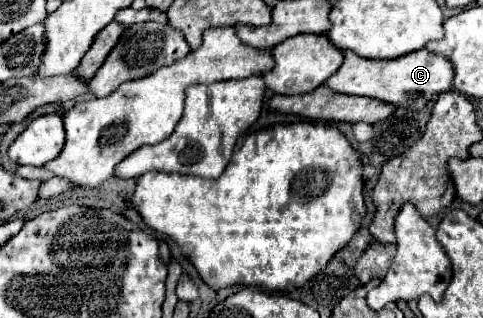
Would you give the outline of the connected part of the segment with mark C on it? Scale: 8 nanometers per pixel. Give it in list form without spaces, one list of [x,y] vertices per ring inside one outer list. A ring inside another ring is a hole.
[[[426,48],[410,52],[396,60],[368,60],[368,58],[356,56],[354,52],[348,50],[344,54],[344,64],[332,78],[328,78],[326,86],[340,94],[348,94],[348,90],[350,90],[350,94],[378,98],[378,100],[394,104],[398,108],[422,108],[428,104],[428,100],[434,94],[452,90],[452,80],[454,80],[452,62],[440,54],[428,52]]]

